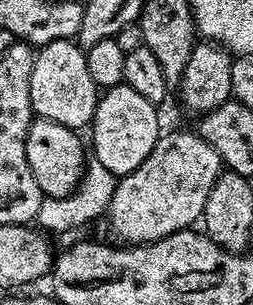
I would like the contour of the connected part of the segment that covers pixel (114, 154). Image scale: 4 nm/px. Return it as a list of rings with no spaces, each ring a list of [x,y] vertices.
[[[122,83],[104,90],[97,98],[95,115],[91,122],[91,130],[93,129],[92,156],[97,158],[99,163],[103,163],[104,167],[107,167],[107,170],[111,171],[117,179],[135,171],[135,167],[139,167],[139,163],[143,163],[143,159],[147,159],[147,155],[151,155],[158,137],[162,136],[163,128],[161,129],[161,121],[157,118],[157,112],[159,112],[158,106],[143,99],[143,95],[139,95],[139,91],[131,91],[129,85]]]

